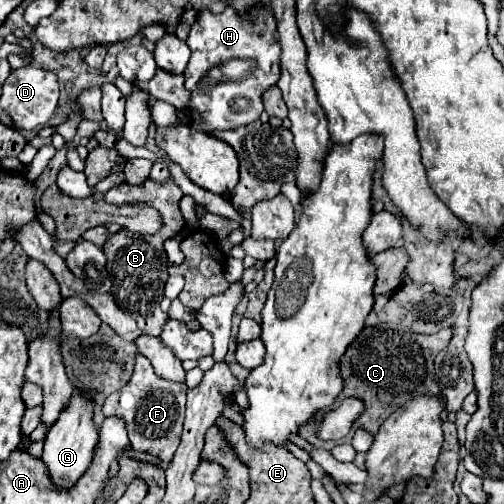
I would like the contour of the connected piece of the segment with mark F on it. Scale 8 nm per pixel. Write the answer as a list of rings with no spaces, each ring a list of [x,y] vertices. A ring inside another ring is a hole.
[[[136,354],[134,374],[130,382],[106,398],[102,412],[104,416],[118,416],[126,422],[132,450],[150,452],[162,460],[172,460],[182,436],[184,406],[186,406],[186,384],[166,382],[158,378],[150,362],[142,354]]]

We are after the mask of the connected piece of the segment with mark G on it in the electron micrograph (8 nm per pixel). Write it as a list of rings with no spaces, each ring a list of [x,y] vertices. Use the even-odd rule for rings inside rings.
[[[76,394],[70,398],[70,406],[60,414],[58,422],[48,430],[44,438],[44,454],[42,462],[46,466],[46,474],[52,480],[52,484],[60,490],[70,490],[76,486],[80,476],[88,470],[94,448],[98,444],[98,430],[94,426],[94,402],[86,394]]]

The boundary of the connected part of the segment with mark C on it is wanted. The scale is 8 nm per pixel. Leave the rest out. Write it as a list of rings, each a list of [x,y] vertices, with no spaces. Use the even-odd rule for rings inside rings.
[[[398,324],[364,326],[362,332],[354,338],[354,342],[346,348],[344,356],[340,358],[340,374],[344,380],[344,388],[338,394],[338,398],[358,396],[366,402],[366,414],[362,414],[362,418],[352,426],[350,438],[358,428],[376,434],[380,424],[392,412],[396,412],[400,406],[404,406],[408,400],[420,394],[424,396],[440,394],[440,388],[432,376],[432,360],[442,348],[446,348],[446,342],[450,342],[450,338],[452,338],[450,328],[426,336],[406,330],[404,326]]]

